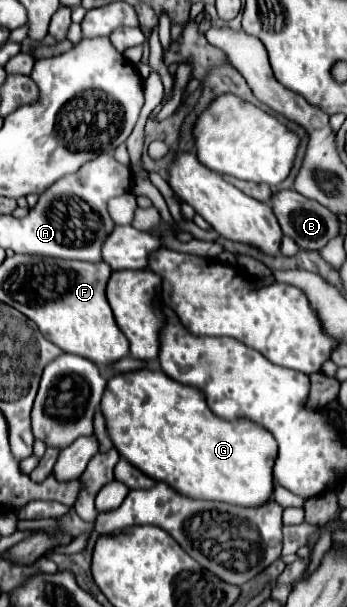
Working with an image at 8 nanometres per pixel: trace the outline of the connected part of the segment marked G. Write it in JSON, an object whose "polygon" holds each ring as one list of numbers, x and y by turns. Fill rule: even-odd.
{"polygon":[[145,368,137,372,117,374,107,382,101,410,107,420,109,436,119,450,135,468,147,474,153,480,169,484,179,494,197,500,229,502,233,506,263,506,273,496,273,462,277,458,275,438,261,426,239,420,229,422,215,416,207,402,205,394,193,386,185,386,169,378,159,368]]}

